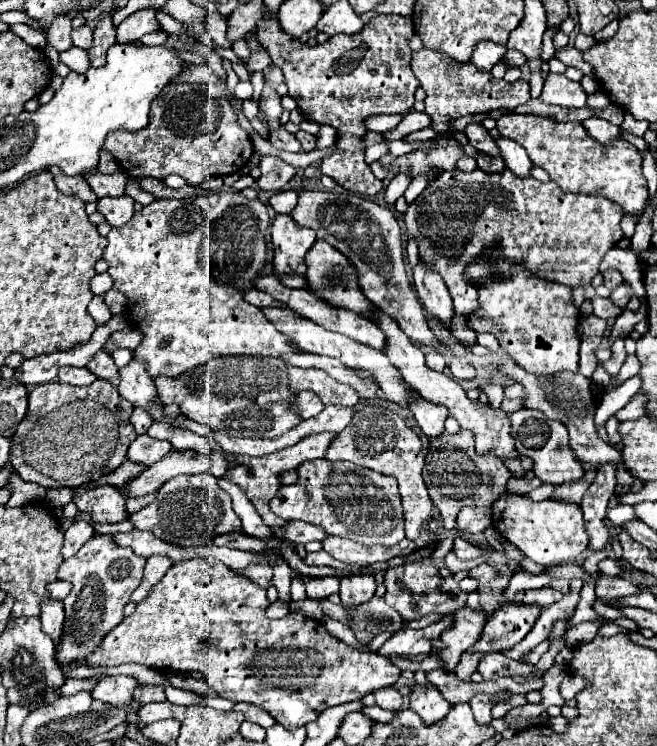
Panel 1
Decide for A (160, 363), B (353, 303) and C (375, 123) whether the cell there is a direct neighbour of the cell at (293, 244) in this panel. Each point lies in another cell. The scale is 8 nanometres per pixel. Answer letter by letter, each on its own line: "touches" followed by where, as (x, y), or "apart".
A: touches (269, 224)
B: touches (305, 256)
C: apart

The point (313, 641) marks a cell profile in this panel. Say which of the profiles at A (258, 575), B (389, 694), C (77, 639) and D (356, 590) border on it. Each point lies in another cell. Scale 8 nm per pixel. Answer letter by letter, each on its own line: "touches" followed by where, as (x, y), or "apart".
A: touches (250, 579)
B: touches (382, 688)
C: touches (102, 640)
D: apart

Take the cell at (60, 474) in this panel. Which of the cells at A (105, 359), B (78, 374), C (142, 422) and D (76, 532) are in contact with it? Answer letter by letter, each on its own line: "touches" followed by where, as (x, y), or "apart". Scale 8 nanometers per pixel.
A: touches (108, 381)
B: touches (77, 385)
C: touches (131, 422)
D: apart

